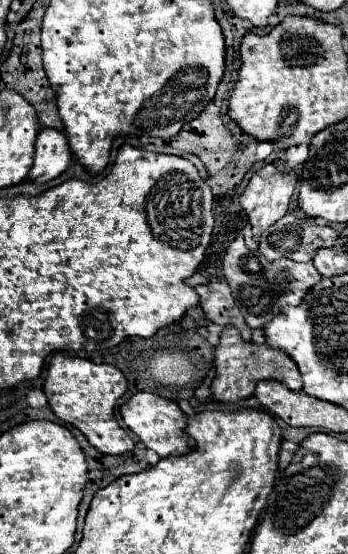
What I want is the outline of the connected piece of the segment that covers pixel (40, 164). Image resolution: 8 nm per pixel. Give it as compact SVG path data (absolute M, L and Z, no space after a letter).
M40 129L28 179L36 185L52 181L70 165L70 161L72 155L68 151L68 139L64 137L64 133L56 129Z

